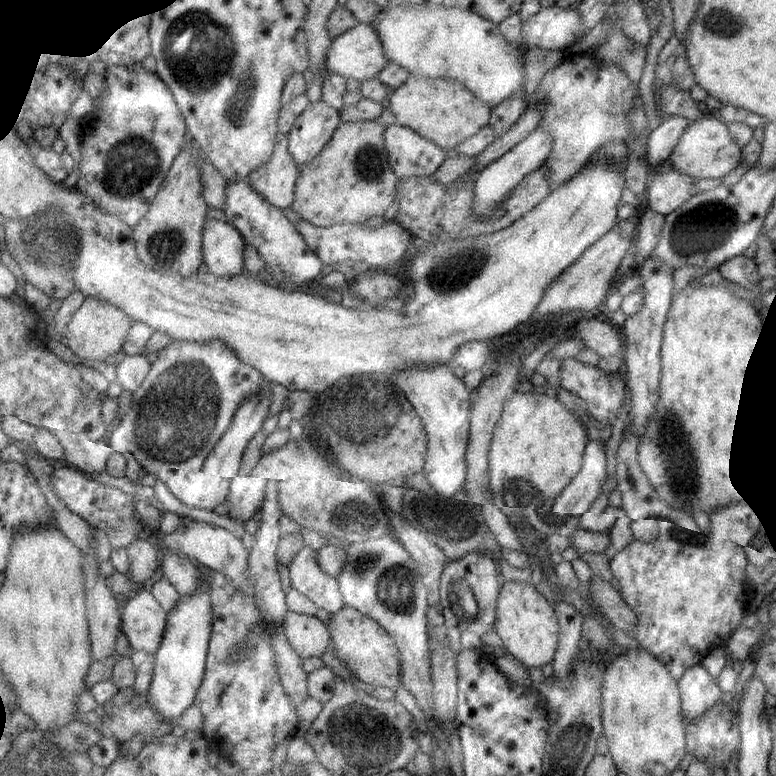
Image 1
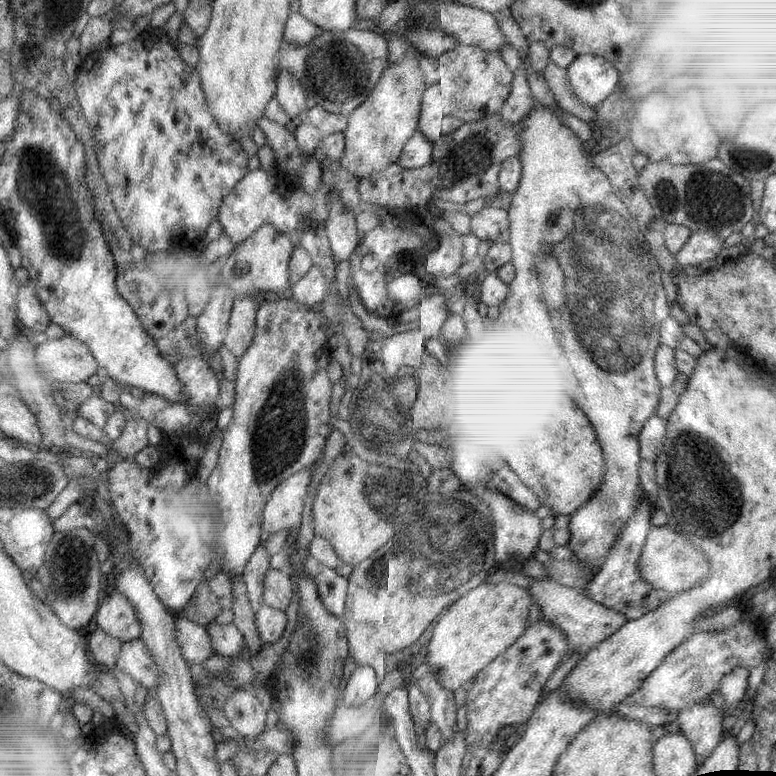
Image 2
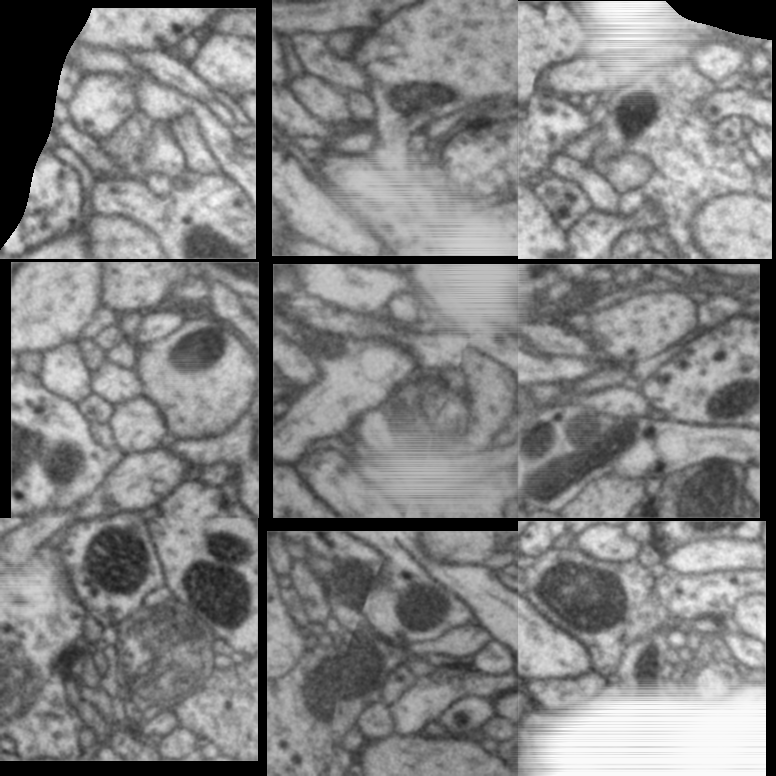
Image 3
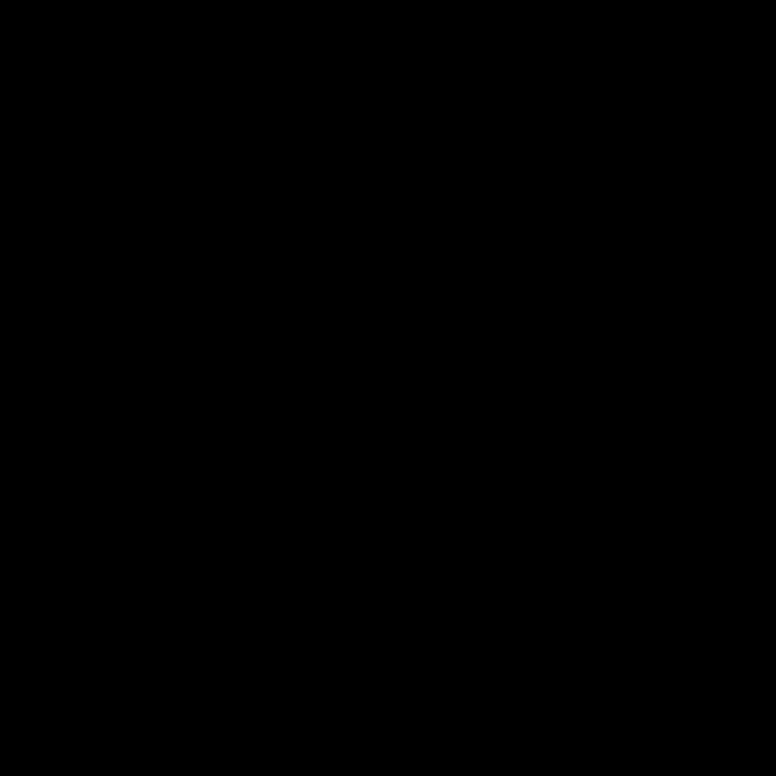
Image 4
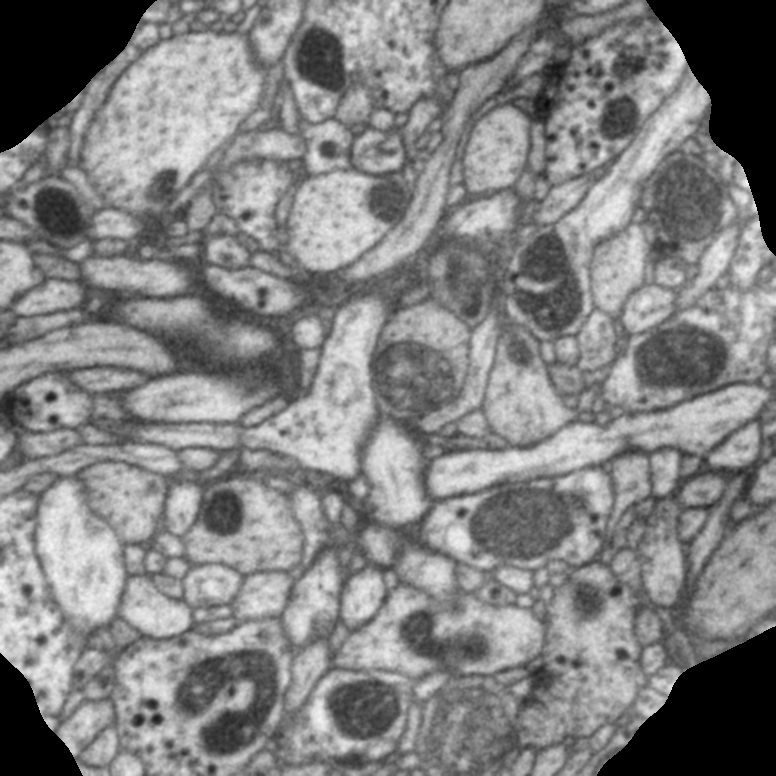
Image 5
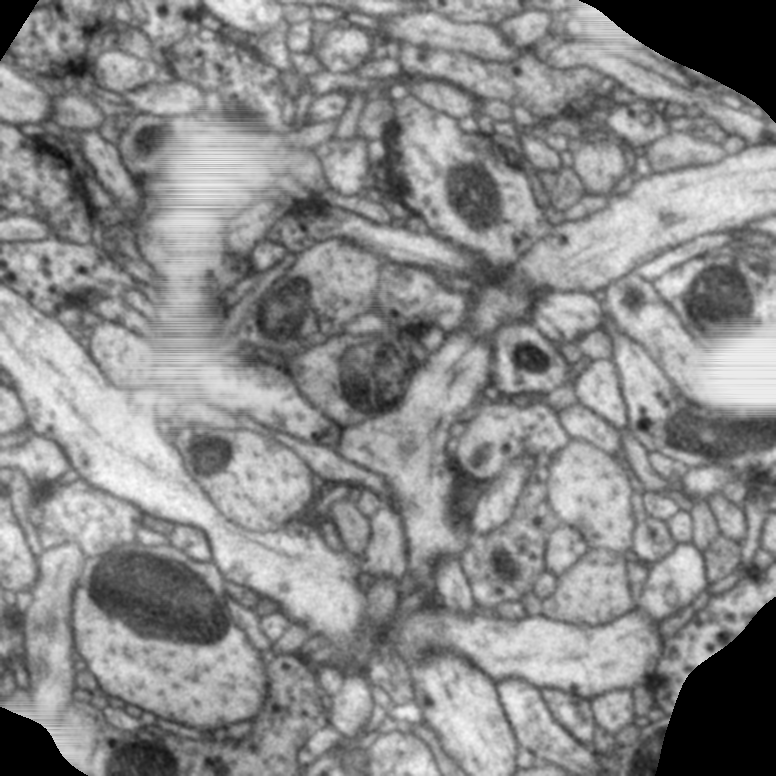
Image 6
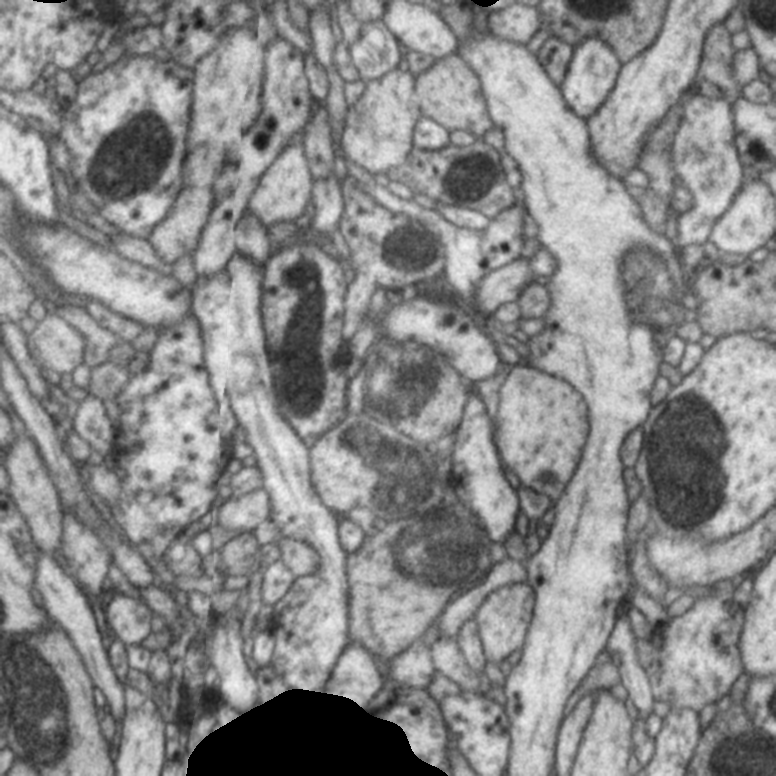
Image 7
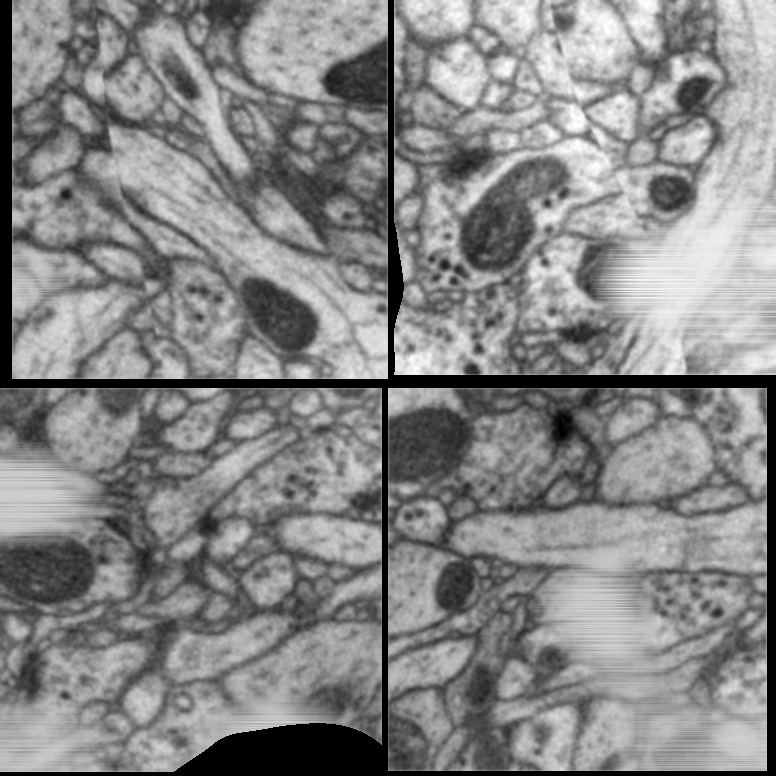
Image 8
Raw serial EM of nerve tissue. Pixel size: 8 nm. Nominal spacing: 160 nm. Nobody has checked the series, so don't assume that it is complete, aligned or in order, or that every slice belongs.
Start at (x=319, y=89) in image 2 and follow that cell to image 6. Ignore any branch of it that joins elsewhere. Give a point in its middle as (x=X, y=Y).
(x=652, y=542)

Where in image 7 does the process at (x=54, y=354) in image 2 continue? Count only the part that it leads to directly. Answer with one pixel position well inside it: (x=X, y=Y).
(x=56, y=345)

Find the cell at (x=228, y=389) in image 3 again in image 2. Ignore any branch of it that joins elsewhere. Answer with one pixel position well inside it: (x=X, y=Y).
(x=377, y=129)

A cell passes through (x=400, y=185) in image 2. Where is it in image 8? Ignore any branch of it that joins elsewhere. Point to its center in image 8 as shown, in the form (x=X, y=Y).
(x=208, y=324)

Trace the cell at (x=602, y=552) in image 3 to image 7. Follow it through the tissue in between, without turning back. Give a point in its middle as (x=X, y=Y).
(x=279, y=581)

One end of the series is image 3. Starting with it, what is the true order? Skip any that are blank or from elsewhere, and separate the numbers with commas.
3, 5, 1, 8, 6, 7, 2

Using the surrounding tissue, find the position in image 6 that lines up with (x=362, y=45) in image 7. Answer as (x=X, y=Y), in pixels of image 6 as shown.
(x=674, y=529)

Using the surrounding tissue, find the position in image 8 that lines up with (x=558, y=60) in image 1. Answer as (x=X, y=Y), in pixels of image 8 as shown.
(x=49, y=263)

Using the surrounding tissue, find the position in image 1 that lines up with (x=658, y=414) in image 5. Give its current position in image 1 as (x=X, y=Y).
(x=220, y=590)

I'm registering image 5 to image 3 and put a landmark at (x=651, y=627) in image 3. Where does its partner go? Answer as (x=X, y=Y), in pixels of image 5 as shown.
(x=749, y=324)

